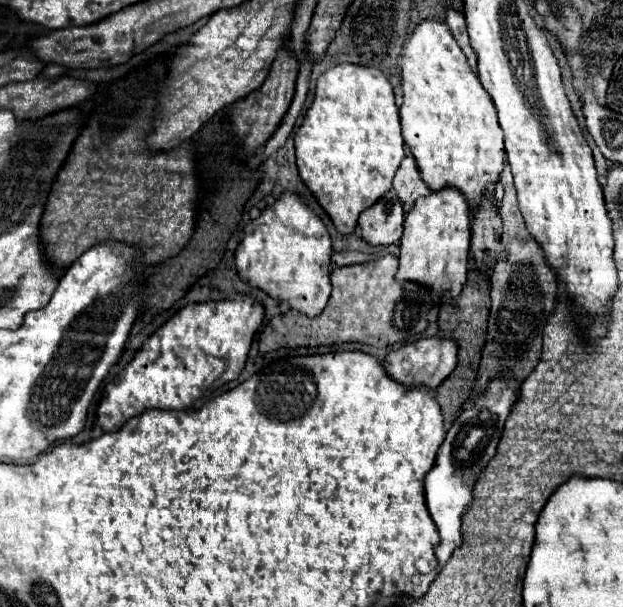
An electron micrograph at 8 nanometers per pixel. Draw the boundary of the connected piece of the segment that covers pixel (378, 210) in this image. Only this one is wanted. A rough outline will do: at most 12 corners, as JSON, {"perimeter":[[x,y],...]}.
{"perimeter":[[391,190],[359,216],[371,246],[403,234],[403,206]]}

